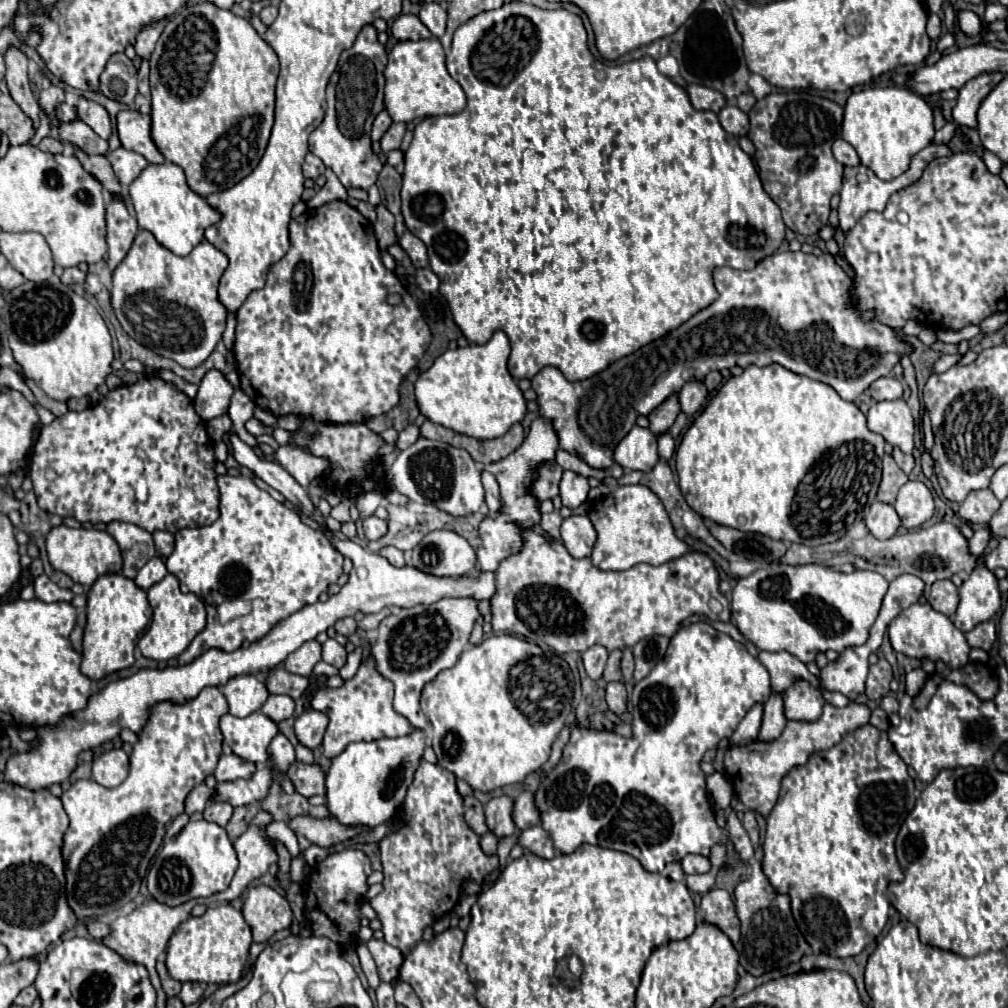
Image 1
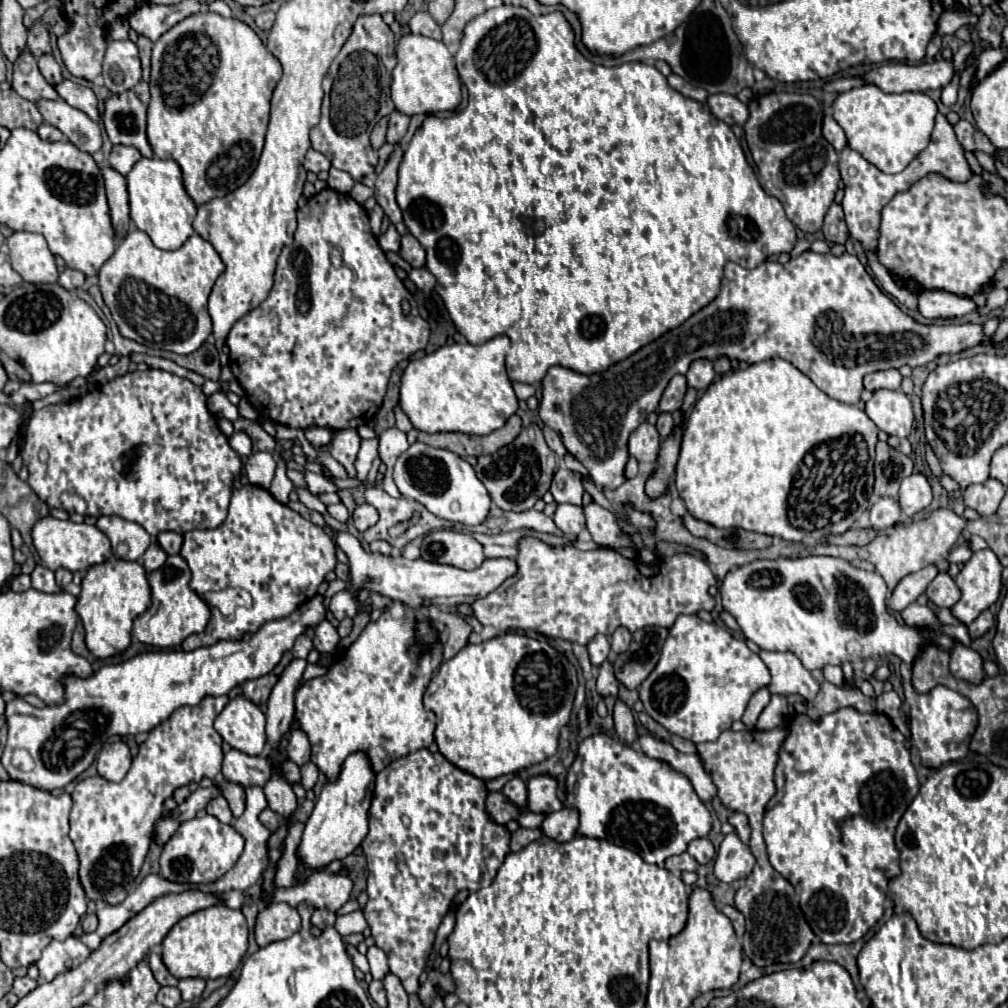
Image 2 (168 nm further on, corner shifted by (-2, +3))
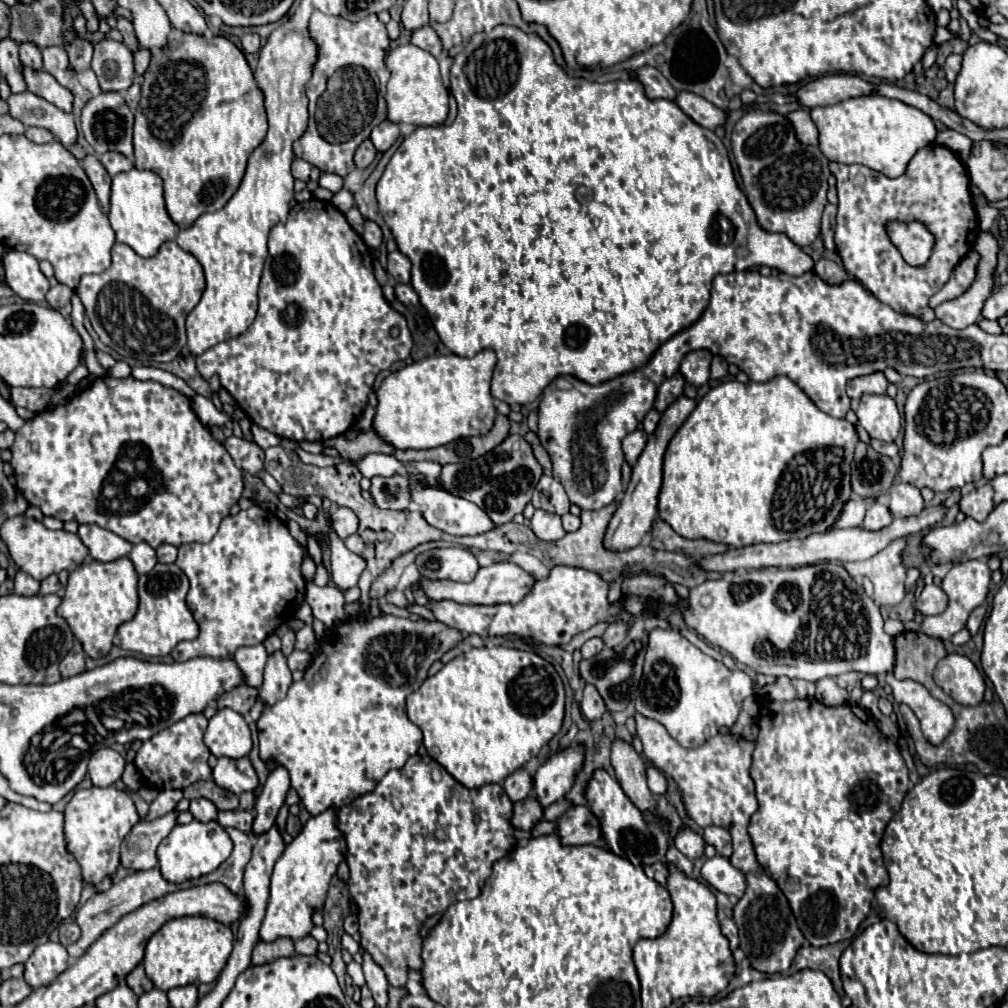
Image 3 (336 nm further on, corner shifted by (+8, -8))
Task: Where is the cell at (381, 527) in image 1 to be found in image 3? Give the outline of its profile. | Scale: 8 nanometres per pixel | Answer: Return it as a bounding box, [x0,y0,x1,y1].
[332,506,358,538]

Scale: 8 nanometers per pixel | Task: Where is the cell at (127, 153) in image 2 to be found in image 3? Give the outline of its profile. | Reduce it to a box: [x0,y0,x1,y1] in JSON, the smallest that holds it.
[98,152,134,176]

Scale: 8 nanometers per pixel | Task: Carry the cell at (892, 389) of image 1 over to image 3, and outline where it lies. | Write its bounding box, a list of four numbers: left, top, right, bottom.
[848,372,888,398]

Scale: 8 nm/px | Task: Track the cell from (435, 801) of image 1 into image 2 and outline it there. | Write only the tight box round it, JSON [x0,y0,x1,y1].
[362,749,510,995]

